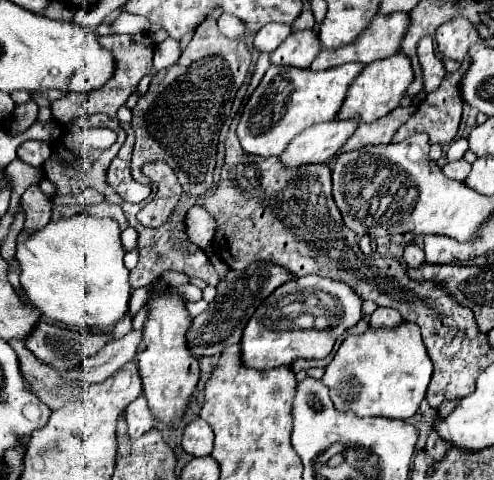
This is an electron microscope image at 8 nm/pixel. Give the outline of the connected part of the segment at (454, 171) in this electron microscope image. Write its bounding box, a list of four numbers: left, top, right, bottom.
[442,159,470,181]

